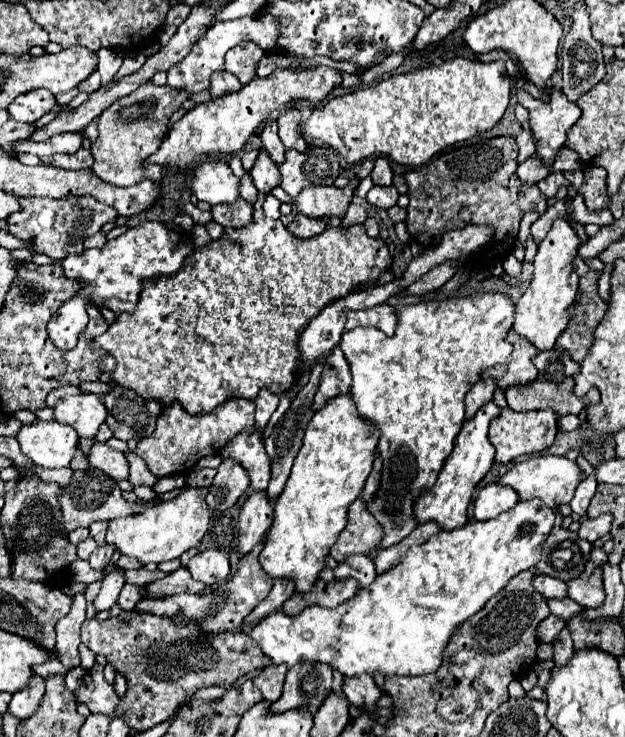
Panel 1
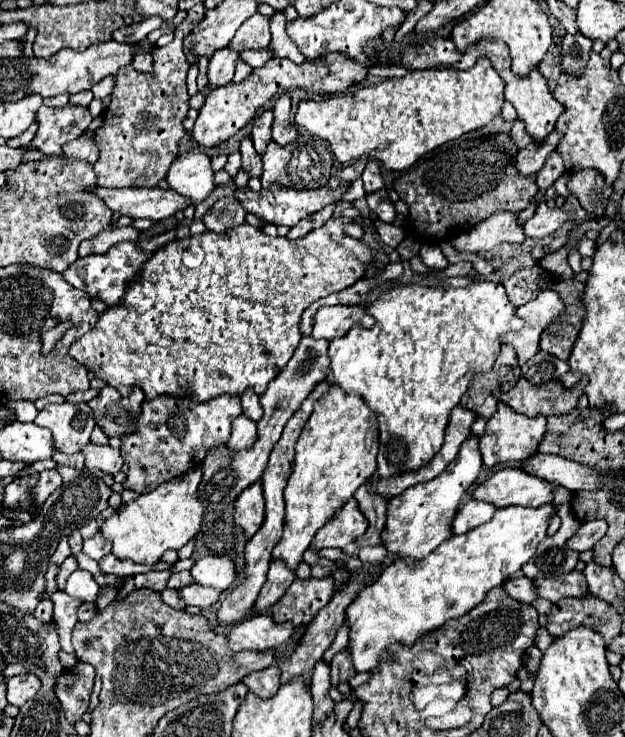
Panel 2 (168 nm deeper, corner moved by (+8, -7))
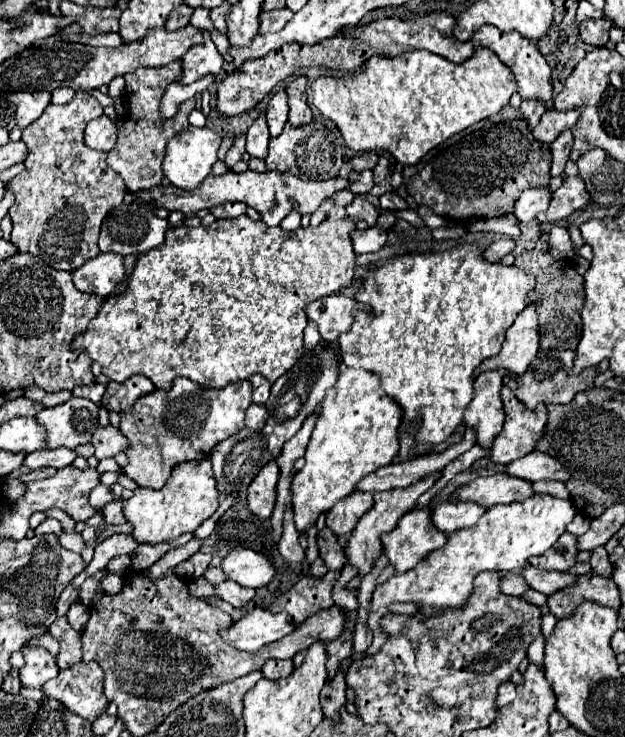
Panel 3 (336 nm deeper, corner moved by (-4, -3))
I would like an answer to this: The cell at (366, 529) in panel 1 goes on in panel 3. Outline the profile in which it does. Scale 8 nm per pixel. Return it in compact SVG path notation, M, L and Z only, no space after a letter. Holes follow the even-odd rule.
M354 491L348 495L348 499L340 499L332 511L326 515L326 525L336 533L336 535L348 535L358 519L372 507L372 493L362 493Z

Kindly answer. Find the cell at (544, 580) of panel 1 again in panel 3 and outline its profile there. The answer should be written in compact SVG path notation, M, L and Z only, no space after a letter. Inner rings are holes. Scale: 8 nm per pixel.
M504 573L502 579L500 579L500 591L502 591L504 595L514 595L514 597L518 597L518 595L522 595L524 591L528 591L528 585L526 585L526 581L522 579L520 573Z

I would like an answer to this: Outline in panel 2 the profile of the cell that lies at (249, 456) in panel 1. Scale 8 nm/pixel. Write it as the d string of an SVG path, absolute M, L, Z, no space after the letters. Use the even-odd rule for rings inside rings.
M240 415L238 419L234 419L232 423L232 437L228 441L228 449L230 451L244 451L244 449L252 449L252 445L258 439L258 429L256 423L246 419L244 415Z

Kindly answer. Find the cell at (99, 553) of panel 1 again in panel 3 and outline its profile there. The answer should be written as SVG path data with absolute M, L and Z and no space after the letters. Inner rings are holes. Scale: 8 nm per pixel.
M110 501L110 503L106 503L104 509L102 509L102 515L104 515L106 523L110 523L110 525L124 525L126 517L124 517L122 509L124 509L122 501Z

